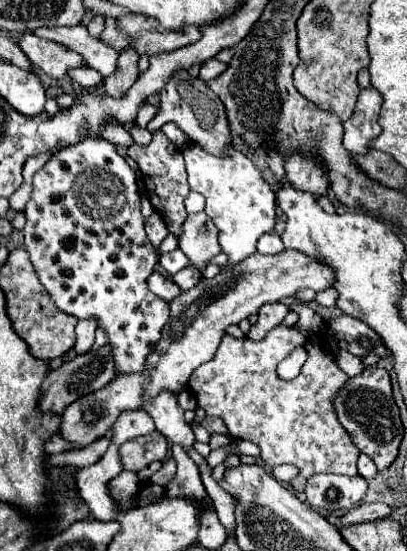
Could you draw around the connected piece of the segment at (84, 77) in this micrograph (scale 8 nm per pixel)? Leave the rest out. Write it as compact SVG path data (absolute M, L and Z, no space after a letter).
M73 68L71 72L69 72L69 76L75 80L75 82L79 82L83 88L95 88L95 86L99 86L101 82L103 82L103 76L99 76L99 72L95 72L93 68Z

